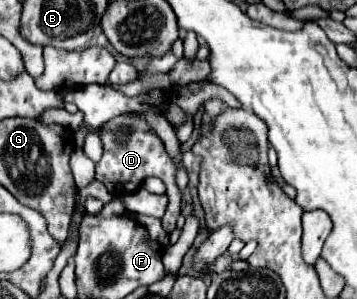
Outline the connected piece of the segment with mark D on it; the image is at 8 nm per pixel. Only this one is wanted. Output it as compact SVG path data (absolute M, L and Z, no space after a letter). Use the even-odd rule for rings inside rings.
M124 113L120 117L114 117L112 121L106 121L98 129L88 129L88 133L96 133L104 145L104 155L96 163L96 179L104 183L112 195L126 195L140 187L146 177L158 177L166 186L168 205L164 216L161 219L162 227L172 233L176 227L176 219L180 215L180 203L182 194L177 188L175 166L172 165L164 143L158 135L154 135L148 121L136 113Z

